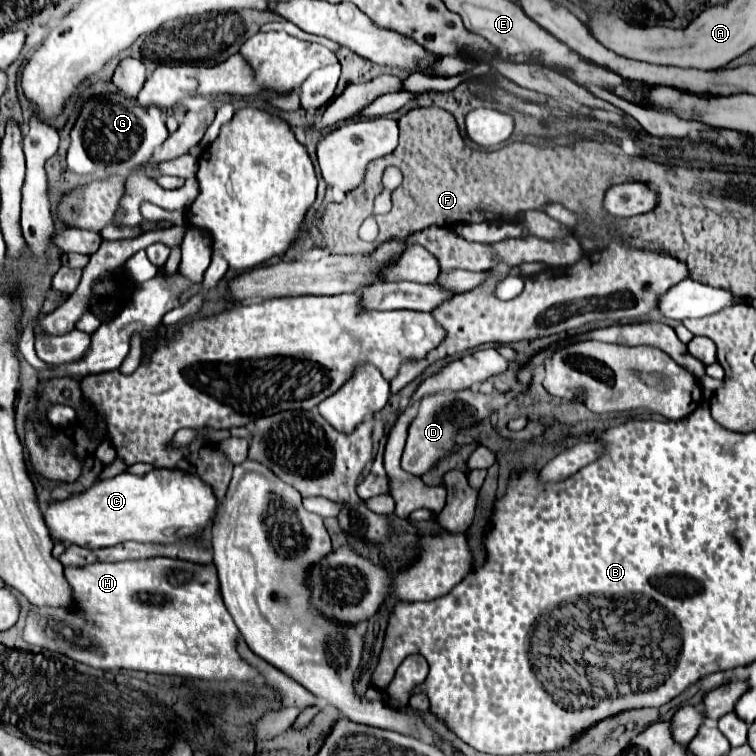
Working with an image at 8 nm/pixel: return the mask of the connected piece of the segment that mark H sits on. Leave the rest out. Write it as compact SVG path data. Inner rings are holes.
M152 557L140 561L130 559L118 563L94 561L84 567L64 567L64 577L72 589L72 597L80 613L72 614L62 607L32 607L30 621L26 621L24 627L26 643L40 645L96 669L136 669L198 679L238 681L256 681L260 677L258 671L252 665L244 663L236 653L240 633L220 597L220 583L214 565L196 565L190 561L168 557ZM69 618L76 623L69 624Z

